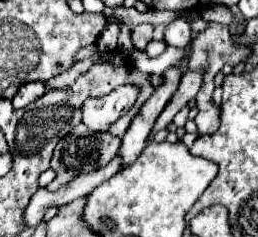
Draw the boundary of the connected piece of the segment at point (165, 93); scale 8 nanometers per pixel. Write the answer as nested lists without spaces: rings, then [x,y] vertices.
[[[177,68],[167,70],[163,76],[163,84],[155,88],[155,94],[143,104],[143,110],[139,110],[139,114],[133,118],[129,130],[121,138],[121,148],[119,148],[121,170],[131,166],[139,158],[143,148],[149,144],[149,136],[153,132],[155,120],[159,118],[159,114],[171,100],[173,92],[177,90],[179,78],[181,78],[181,72]]]

